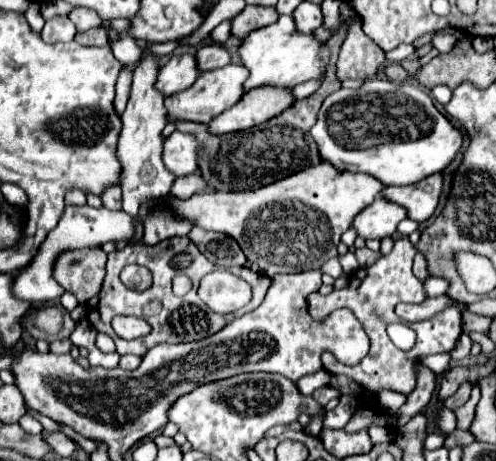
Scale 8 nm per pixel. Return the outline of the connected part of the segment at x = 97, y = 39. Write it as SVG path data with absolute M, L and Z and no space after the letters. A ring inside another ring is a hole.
M103 25L92 28L84 33L78 33L75 40L83 46L97 46L102 47L107 44L107 31Z

